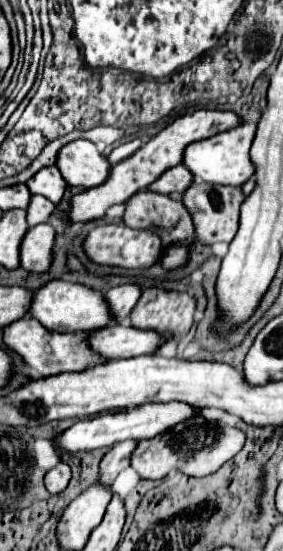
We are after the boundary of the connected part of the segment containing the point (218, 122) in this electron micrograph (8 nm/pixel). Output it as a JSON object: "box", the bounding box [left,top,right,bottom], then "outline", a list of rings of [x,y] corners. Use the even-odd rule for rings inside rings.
{"box":[65,110,243,224],"outline":[[[195,110],[193,114],[179,116],[175,122],[171,122],[167,128],[163,128],[155,138],[151,138],[147,144],[143,144],[135,154],[129,158],[117,162],[111,166],[111,172],[107,180],[95,188],[87,188],[79,194],[75,194],[69,202],[69,212],[65,222],[75,224],[75,222],[89,222],[93,218],[101,218],[113,204],[121,204],[127,200],[127,196],[147,188],[153,180],[157,180],[167,168],[177,166],[183,160],[183,150],[187,144],[203,138],[211,138],[219,132],[227,132],[227,128],[239,126],[243,120],[239,114],[229,112],[229,110]]]}

